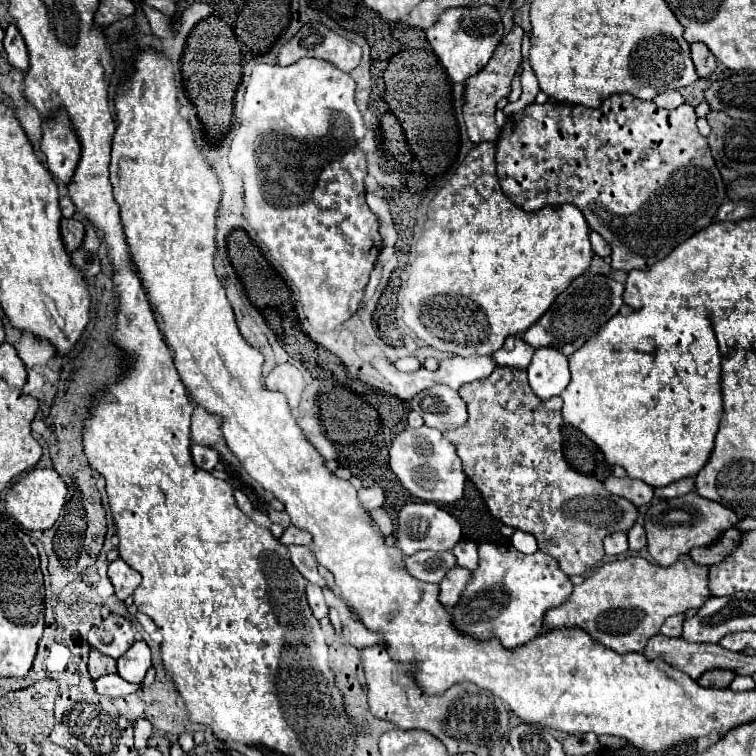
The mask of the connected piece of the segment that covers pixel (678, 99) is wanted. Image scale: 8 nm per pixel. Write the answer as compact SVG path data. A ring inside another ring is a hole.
M670 90L670 92L664 92L664 94L658 94L654 98L654 104L664 108L664 110L676 110L680 104L684 104L684 98L680 96L680 92L676 90Z

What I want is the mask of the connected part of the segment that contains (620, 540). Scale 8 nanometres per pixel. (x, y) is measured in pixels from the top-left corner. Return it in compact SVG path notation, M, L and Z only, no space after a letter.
M614 532L604 538L604 550L608 556L618 556L628 550L628 538L626 532Z

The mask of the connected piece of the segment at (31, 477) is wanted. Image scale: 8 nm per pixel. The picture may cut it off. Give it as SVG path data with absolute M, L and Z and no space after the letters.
M34 468L22 478L18 478L14 486L8 490L6 512L14 516L26 530L48 530L58 520L66 504L66 496L68 496L68 488L56 470Z

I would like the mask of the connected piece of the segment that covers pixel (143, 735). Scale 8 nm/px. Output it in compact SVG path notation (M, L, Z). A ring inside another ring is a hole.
M148 718L134 722L134 744L138 750L148 744L150 736L152 736L152 724L148 722Z

